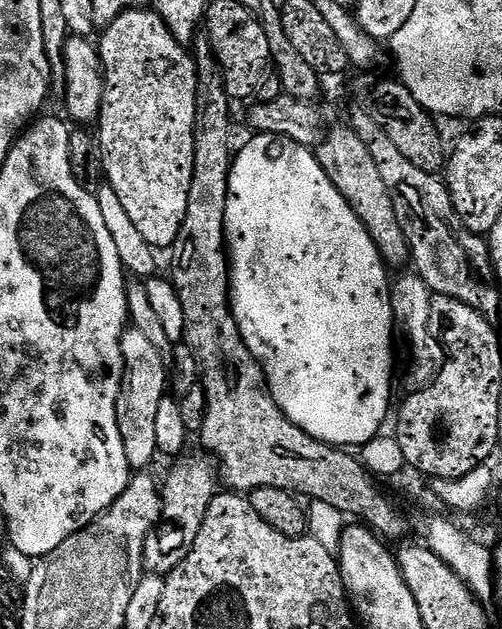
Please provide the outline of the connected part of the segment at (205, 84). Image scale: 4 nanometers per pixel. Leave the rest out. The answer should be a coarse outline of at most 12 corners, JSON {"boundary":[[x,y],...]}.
{"boundary":[[193,43],[189,206],[169,279],[222,483],[327,502],[388,541],[403,512],[279,409],[231,315],[223,67]]}

